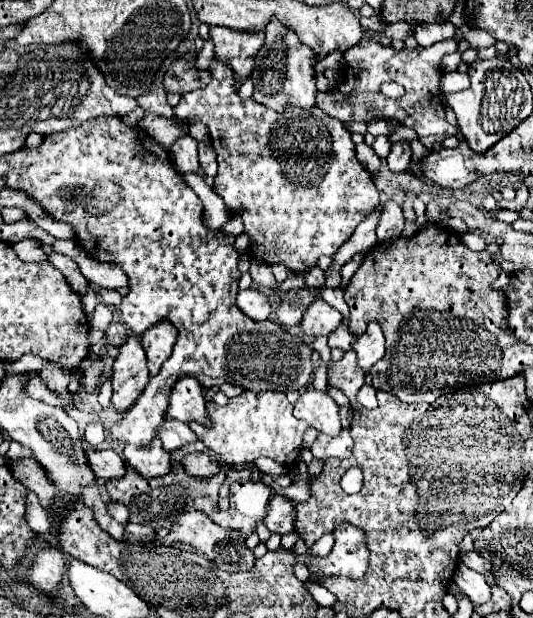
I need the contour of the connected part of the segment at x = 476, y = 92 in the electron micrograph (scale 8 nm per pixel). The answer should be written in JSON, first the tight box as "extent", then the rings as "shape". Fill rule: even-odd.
{"extent":[445,57,507,153],"shape":[[[495,57],[487,61],[473,61],[469,65],[471,87],[445,95],[447,105],[457,115],[459,131],[475,153],[487,151],[503,135],[507,135],[507,131],[483,131],[483,79],[487,79],[487,71],[495,71]]]}

